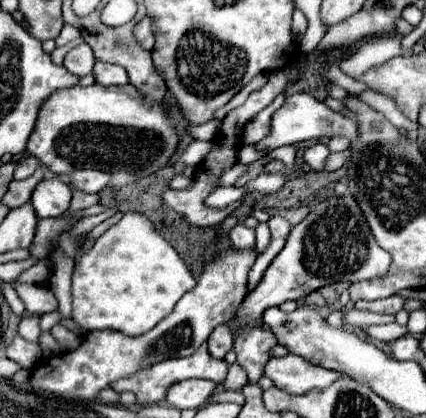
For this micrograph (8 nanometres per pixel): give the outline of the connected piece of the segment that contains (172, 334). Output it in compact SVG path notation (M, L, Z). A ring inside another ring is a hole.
M228 249L212 257L196 277L196 287L188 291L156 327L138 337L118 333L114 329L104 331L86 331L76 349L42 357L32 373L30 387L32 393L44 393L52 397L94 401L102 389L108 389L114 381L132 377L140 369L156 365L164 359L188 357L192 355L216 329L218 325L232 321L240 301L248 293L248 271L256 261L256 249Z

